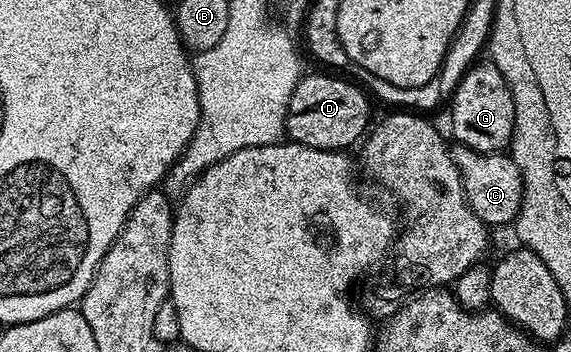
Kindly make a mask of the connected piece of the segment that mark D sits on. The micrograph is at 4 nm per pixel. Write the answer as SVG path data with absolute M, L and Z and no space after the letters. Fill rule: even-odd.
M326 71L318 72L322 73L307 72L296 83L296 91L292 91L286 112L286 137L296 145L335 151L349 150L349 145L357 146L371 128L371 98L366 98L357 84L354 86L350 81L329 77Z

